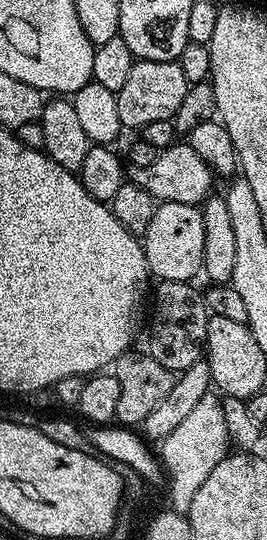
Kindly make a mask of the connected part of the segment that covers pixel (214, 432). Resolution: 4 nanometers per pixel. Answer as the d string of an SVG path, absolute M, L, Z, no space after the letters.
M214 392L204 395L189 416L185 417L185 421L161 441L159 448L161 463L167 473L168 489L170 488L169 507L173 512L187 515L194 494L230 450L221 397Z

